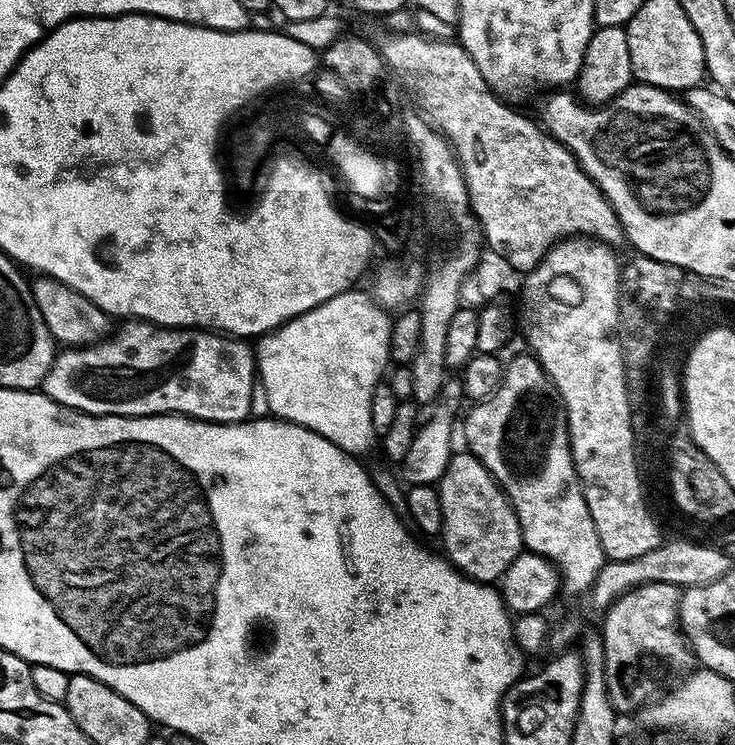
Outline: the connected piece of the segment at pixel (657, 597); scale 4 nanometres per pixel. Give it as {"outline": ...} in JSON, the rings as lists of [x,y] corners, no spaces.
{"outline":[[[666,582],[640,584],[637,588],[631,588],[626,594],[619,596],[610,605],[608,611],[603,613],[606,694],[610,694],[610,702],[616,707],[617,713],[636,711],[639,713],[645,706],[653,703],[669,685],[679,681],[693,667],[691,666],[694,664],[692,647],[688,645],[687,638],[680,631],[680,594],[681,589],[674,584]]]}

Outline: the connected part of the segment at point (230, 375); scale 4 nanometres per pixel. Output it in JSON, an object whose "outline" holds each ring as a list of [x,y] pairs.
{"outline":[[[125,319],[120,329],[82,348],[65,347],[46,374],[42,391],[54,402],[92,416],[190,416],[212,424],[249,419],[252,387],[258,384],[256,354],[247,339],[198,328],[162,328],[146,320]]]}

